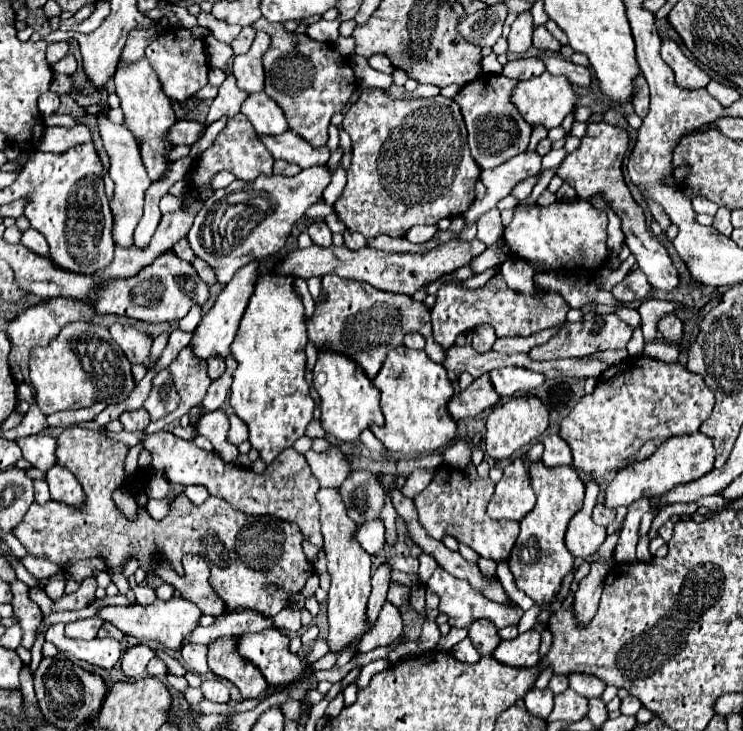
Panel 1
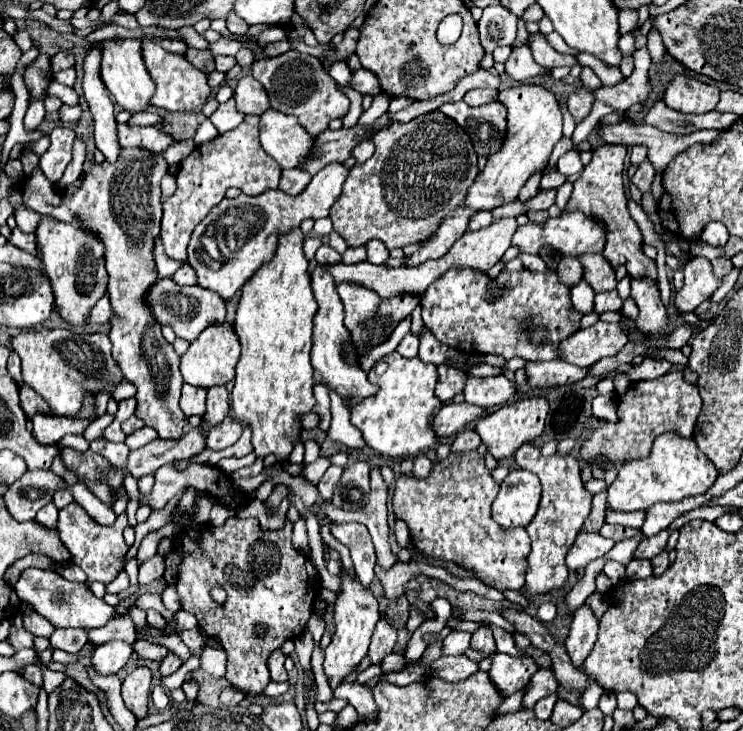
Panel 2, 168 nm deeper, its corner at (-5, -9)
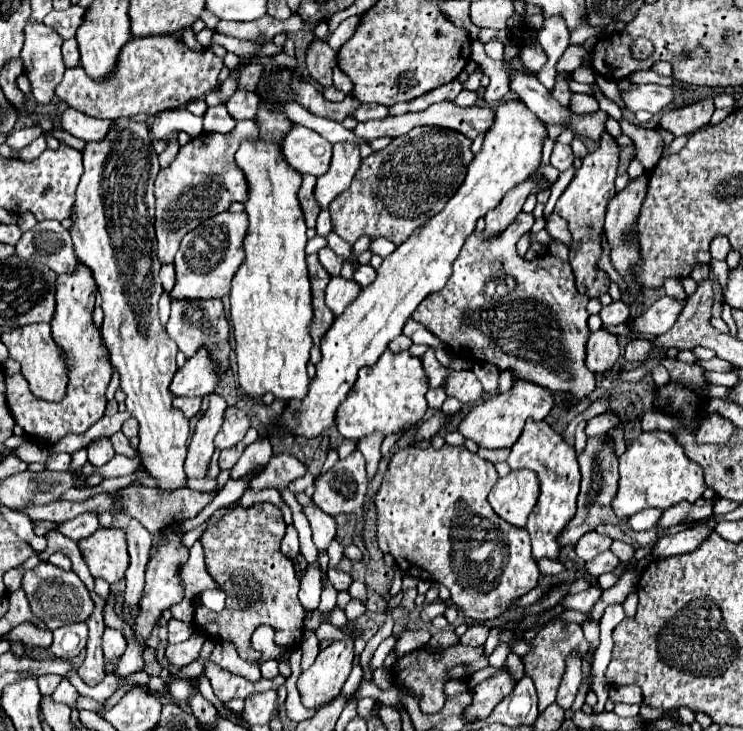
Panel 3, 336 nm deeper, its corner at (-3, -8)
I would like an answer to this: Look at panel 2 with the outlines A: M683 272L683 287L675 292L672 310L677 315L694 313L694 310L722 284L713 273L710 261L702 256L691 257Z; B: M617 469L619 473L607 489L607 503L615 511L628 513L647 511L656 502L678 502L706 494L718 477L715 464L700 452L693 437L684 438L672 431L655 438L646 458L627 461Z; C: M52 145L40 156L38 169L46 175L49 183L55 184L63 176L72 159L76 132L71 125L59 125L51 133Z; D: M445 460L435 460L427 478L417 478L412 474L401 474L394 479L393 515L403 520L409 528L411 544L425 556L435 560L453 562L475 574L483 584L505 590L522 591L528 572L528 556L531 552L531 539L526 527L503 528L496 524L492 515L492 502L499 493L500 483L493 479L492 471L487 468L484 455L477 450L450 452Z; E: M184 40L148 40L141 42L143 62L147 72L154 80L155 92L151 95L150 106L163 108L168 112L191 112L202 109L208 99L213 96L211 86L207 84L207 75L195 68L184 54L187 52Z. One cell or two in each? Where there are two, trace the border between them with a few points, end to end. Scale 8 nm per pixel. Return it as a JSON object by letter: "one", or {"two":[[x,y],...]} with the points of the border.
{"A":"one","B":"one","C":"one","D":"one","E":{"two":[[150,40],[159,43],[169,51],[179,52],[183,55]]}}

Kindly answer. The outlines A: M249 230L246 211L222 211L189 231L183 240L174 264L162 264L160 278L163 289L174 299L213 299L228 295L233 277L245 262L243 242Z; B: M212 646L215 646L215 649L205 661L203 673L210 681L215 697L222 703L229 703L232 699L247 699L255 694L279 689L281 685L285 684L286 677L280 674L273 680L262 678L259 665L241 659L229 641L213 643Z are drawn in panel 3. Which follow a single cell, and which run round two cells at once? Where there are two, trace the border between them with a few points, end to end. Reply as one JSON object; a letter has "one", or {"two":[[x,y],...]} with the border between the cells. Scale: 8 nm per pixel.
{"A":{"two":[[174,264],[175,282],[169,293]]},"B":{"two":[[208,659],[251,681],[261,679]]}}

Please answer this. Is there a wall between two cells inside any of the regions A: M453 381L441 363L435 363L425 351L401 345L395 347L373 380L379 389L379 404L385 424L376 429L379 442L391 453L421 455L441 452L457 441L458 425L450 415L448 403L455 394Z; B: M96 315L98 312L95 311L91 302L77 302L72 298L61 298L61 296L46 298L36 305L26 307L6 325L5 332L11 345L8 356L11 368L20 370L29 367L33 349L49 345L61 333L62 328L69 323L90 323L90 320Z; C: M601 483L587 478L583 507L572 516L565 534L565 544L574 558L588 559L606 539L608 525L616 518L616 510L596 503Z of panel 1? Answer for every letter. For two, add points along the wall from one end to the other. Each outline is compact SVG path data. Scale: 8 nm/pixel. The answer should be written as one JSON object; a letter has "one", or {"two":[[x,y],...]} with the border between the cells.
{"A":"one","B":"one","C":{"two":[[597,504],[592,509],[590,517],[595,523],[606,526]]}}

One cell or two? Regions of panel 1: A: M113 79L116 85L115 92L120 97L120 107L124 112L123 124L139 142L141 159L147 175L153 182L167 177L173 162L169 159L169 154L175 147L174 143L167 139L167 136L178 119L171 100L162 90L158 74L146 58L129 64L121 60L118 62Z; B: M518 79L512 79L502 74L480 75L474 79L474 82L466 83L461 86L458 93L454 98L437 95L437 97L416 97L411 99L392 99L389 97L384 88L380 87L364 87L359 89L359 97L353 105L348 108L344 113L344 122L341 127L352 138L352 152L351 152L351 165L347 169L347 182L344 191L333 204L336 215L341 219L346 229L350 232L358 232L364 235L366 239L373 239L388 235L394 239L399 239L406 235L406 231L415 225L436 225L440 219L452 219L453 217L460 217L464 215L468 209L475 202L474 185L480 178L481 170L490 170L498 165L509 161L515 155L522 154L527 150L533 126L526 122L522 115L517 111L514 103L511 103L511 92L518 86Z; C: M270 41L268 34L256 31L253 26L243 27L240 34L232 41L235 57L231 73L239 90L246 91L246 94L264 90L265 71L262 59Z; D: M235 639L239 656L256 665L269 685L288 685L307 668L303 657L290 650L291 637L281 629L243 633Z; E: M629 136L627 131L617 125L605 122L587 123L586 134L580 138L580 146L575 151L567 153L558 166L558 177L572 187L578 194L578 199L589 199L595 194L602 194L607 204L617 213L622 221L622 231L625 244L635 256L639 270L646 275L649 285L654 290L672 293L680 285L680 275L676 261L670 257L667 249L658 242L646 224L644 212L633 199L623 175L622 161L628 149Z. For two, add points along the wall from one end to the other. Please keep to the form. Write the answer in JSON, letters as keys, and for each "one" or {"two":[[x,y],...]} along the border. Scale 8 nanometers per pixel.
{"A":"one","B":{"two":[[454,98],[453,100],[461,111],[466,127],[466,141],[471,157],[480,170]]},"C":{"two":[[257,31],[249,48],[245,52],[235,55]]},"D":"one","E":"one"}

